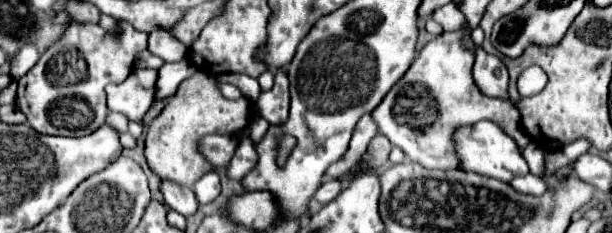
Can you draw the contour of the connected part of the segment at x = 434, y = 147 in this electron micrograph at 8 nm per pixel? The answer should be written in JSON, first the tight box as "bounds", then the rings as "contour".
{"bounds":[370,29,530,169],"contour":[[[464,29],[458,33],[442,33],[432,39],[414,59],[406,75],[388,91],[382,103],[370,113],[378,129],[400,147],[408,159],[420,163],[426,169],[460,169],[460,159],[454,151],[454,133],[460,127],[490,119],[508,133],[520,151],[530,143],[526,129],[516,115],[516,109],[502,99],[484,97],[472,81],[474,55],[462,47]]]}

